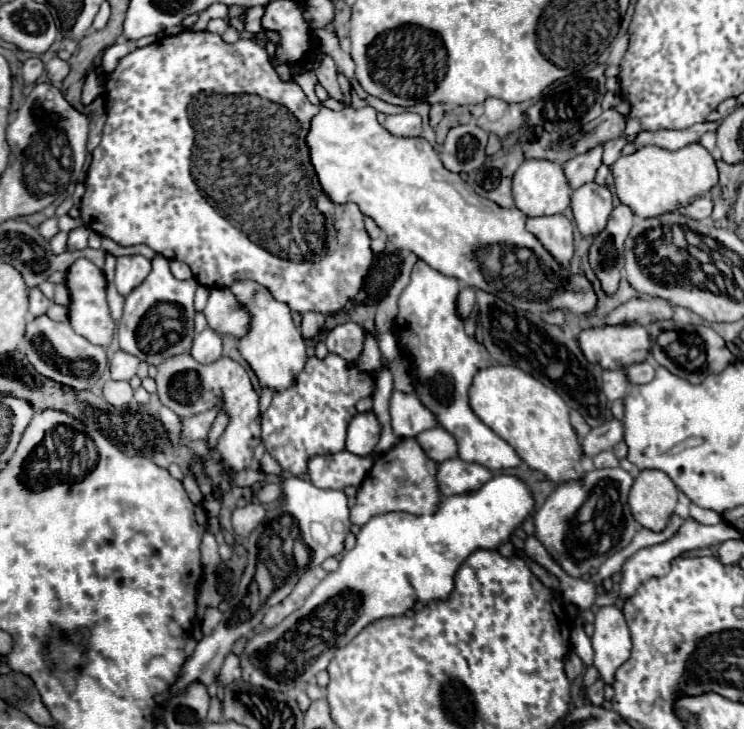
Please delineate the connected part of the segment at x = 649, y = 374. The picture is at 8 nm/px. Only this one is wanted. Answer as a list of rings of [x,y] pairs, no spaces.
[[[643,361],[643,363],[635,363],[635,365],[627,367],[625,373],[627,373],[631,383],[649,383],[655,375],[655,367],[651,363]]]

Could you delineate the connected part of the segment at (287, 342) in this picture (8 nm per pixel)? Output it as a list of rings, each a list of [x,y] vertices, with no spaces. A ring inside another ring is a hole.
[[[235,281],[229,289],[239,299],[239,303],[243,303],[251,311],[251,329],[243,339],[239,339],[239,351],[255,371],[259,385],[271,389],[273,393],[293,387],[309,357],[305,351],[305,339],[293,325],[289,307],[275,301],[271,293],[255,281]]]

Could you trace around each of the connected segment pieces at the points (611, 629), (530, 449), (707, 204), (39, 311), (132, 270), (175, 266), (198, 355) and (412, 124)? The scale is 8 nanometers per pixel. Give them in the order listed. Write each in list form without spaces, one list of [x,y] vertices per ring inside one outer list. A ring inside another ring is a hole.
[[[601,607],[595,613],[595,633],[591,637],[595,659],[593,665],[605,683],[613,683],[613,675],[631,655],[631,635],[623,613],[617,607]]]
[[[485,367],[471,383],[469,405],[473,413],[505,439],[531,469],[545,473],[551,481],[581,479],[581,473],[575,471],[575,465],[581,459],[581,445],[569,423],[569,407],[553,389],[533,379],[533,375],[525,375],[519,367]]]
[[[701,195],[701,197],[695,197],[691,205],[679,209],[679,213],[687,213],[689,217],[693,219],[699,219],[699,221],[705,221],[711,217],[711,211],[713,211],[713,199],[711,195]]]
[[[31,289],[31,291],[29,291],[29,311],[31,311],[33,317],[45,315],[45,313],[49,311],[51,303],[53,303],[53,301],[47,299],[39,289]]]
[[[143,255],[131,257],[117,257],[117,271],[115,271],[115,285],[121,295],[129,295],[135,287],[139,287],[151,271],[151,261]]]
[[[177,259],[171,261],[171,273],[173,273],[177,279],[191,279],[191,277],[193,277],[191,269],[189,269],[185,263],[177,261]]]
[[[213,329],[199,333],[193,341],[191,355],[199,363],[215,363],[217,359],[221,359],[221,335],[217,335]]]
[[[399,113],[385,117],[385,129],[397,137],[419,137],[421,117],[417,113]]]

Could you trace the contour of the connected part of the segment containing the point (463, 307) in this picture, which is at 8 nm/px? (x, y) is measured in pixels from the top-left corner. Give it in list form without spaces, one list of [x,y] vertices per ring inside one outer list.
[[[463,287],[457,295],[457,315],[461,319],[467,319],[473,309],[475,309],[475,289]]]

